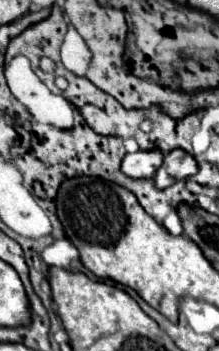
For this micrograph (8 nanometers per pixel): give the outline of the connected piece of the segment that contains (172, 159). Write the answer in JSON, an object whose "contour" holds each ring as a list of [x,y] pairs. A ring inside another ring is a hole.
{"contour":[[[175,148],[169,154],[165,154],[163,164],[155,174],[155,184],[157,184],[157,188],[167,188],[177,180],[197,174],[197,170],[199,170],[197,160],[183,148]]]}

